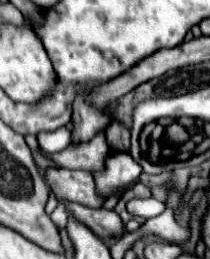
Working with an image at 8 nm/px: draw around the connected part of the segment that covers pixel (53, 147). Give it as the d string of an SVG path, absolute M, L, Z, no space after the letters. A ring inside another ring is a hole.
M60 127L52 133L38 133L40 149L46 153L58 153L70 145L70 131L66 127Z

